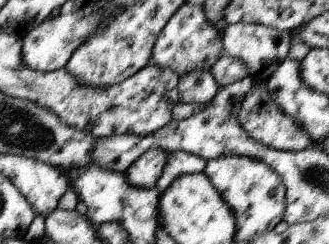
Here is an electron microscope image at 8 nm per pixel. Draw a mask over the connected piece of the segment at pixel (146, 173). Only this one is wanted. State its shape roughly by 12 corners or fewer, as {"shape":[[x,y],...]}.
{"shape":[[170,151],[142,153],[125,172],[134,187],[155,187]]}

